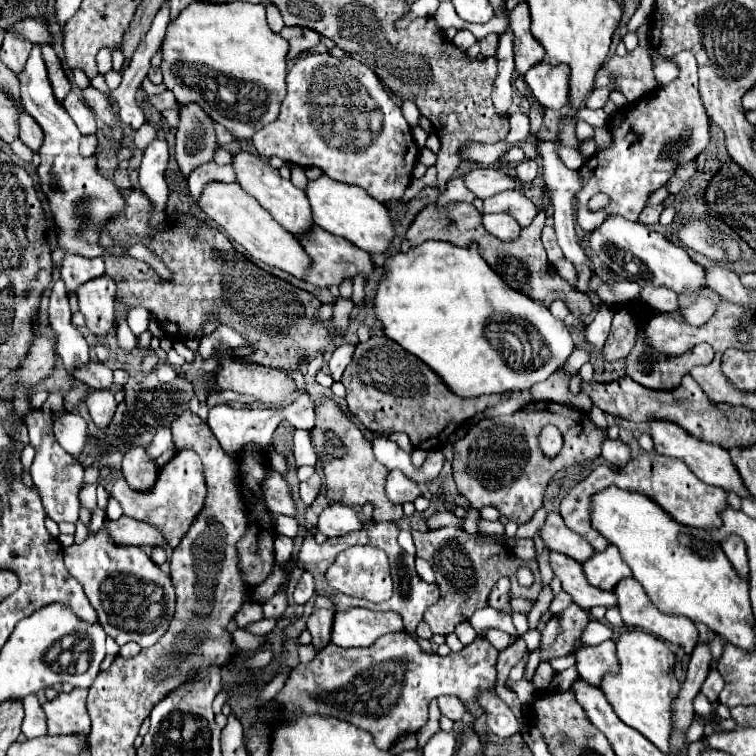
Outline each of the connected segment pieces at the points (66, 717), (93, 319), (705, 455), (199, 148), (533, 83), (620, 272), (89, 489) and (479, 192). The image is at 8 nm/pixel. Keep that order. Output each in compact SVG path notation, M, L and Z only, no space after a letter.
M73 690L69 694L59 694L55 700L43 704L47 716L47 734L77 734L89 732L91 720L87 712L87 690Z
M109 276L89 280L83 288L77 288L77 300L89 332L95 336L105 336L115 324L115 282Z
M651 418L651 420L647 420L647 424L649 424L649 430L651 430L651 438L655 442L655 452L659 452L663 456L673 456L673 458L683 460L691 468L691 472L695 476L699 476L699 480L703 480L705 484L721 486L725 490L735 490L737 494L741 494L741 498L749 496L749 492L743 488L741 476L739 476L737 468L733 466L733 462L729 458L729 452L725 448L721 448L717 444L703 442L703 440L691 436L687 430L683 430L679 424L671 422L671 420Z
M197 104L181 106L181 124L177 128L175 158L183 176L189 176L193 168L209 162L213 158L215 148L217 142L211 118Z
M539 62L535 66L531 66L525 74L525 82L529 84L533 96L541 102L541 106L545 108L553 108L559 110L561 106L565 106L569 102L569 66L567 64L557 64L551 66L549 62Z
M611 214L589 234L589 248L597 260L623 280L637 282L639 286L667 286L681 294L687 286L705 286L703 268L695 264L681 246L675 246L661 232L649 230L639 222Z
M87 484L81 488L79 492L79 502L83 508L87 510L95 510L97 508L97 496L95 496L95 484Z
M473 168L467 174L463 174L463 182L481 200L491 198L503 190L515 188L513 178L507 172L495 168Z

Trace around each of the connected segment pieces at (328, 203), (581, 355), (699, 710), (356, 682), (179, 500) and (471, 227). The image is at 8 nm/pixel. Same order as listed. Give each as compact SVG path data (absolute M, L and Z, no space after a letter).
M321 174L317 180L307 182L305 196L311 202L311 216L317 226L321 226L323 230L335 236L343 236L351 240L365 252L371 252L371 254L385 252L385 248L395 236L389 210L359 186L343 184L343 182L331 180L327 174Z
M581 348L573 350L571 356L569 356L569 358L565 360L565 364L563 364L563 374L567 374L569 378L577 376L577 370L579 370L587 360L589 360L589 352L587 352L587 350L581 350Z
M699 693L693 702L695 713L701 716L708 717L712 713L712 704L706 696L702 693Z
M391 632L381 636L369 648L339 648L335 644L327 644L309 664L299 664L291 670L285 688L275 696L277 702L285 706L287 712L319 712L325 716L335 716L355 724L373 734L375 744L381 750L391 750L403 736L419 732L429 720L429 702L441 694L461 696L467 704L467 710L479 718L483 710L473 702L477 688L491 688L497 676L497 656L499 650L487 638L475 638L459 652L451 652L449 656L427 654L421 650L417 640L409 632Z
M179 450L173 456L173 460L159 470L157 480L149 490L133 490L125 480L125 476L119 476L111 488L111 496L121 504L123 514L161 528L171 548L179 544L179 540L185 536L187 528L191 526L191 520L201 512L205 492L207 488L205 488L205 478L201 474L201 462L199 456L191 450Z
M451 202L443 208L437 208L435 204L425 206L425 210L419 212L419 216L413 220L413 224L407 230L407 240L411 242L411 246L417 246L425 240L449 240L455 246L463 246L463 248L477 248L477 252L489 262L489 266L517 292L529 296L531 300L543 304L543 306L551 306L553 300L561 300L565 302L565 306L569 308L569 312L577 318L589 316L593 310L593 304L589 300L587 294L579 292L577 288L571 288L559 274L555 268L549 266L549 260L545 256L545 248L541 244L541 230L545 226L545 210L539 210L533 224L521 230L519 240L515 242L501 242L495 236L491 236L483 224L481 224L481 214L477 212L477 208L473 204L463 204L463 202Z

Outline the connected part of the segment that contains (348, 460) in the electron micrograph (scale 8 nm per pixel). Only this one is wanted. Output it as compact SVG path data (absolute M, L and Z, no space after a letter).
M321 396L321 400L313 400L313 408L315 408L315 428L309 430L309 438L323 466L327 498L345 506L373 504L375 522L401 520L405 516L403 508L399 504L391 504L385 496L385 478L389 470L381 462L377 462L377 458L373 456L371 442L363 436L357 422L343 412L343 408L339 406L339 402L335 402L335 398L329 396Z

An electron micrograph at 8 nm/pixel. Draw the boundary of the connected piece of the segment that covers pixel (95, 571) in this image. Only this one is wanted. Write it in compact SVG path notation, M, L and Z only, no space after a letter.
M103 526L99 532L89 534L83 544L65 548L65 568L83 586L103 630L119 646L137 642L147 648L167 632L175 612L175 590L171 578L139 546L115 544Z

